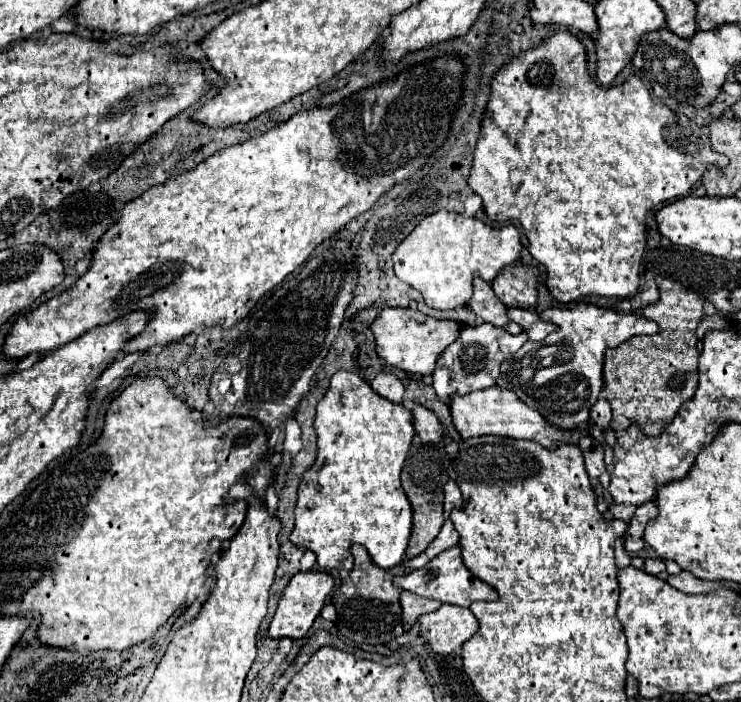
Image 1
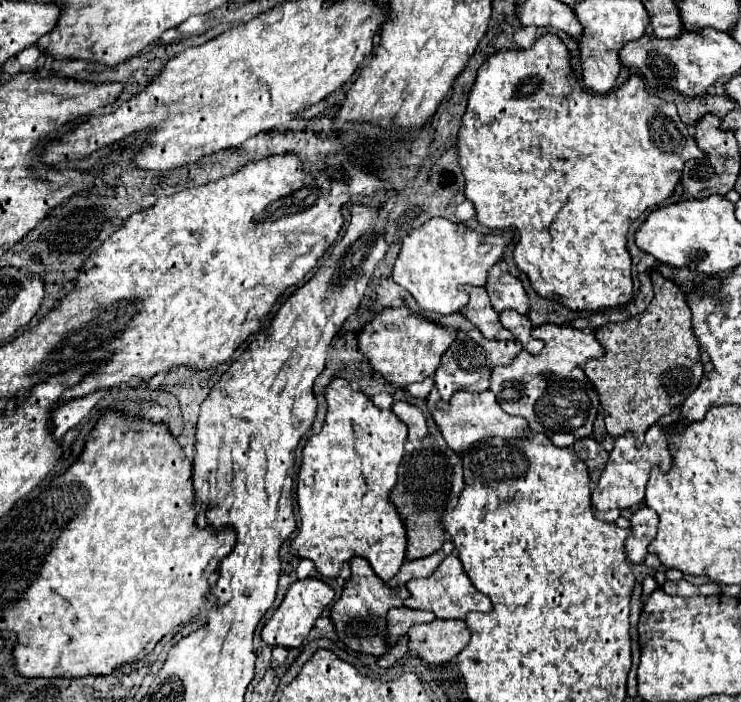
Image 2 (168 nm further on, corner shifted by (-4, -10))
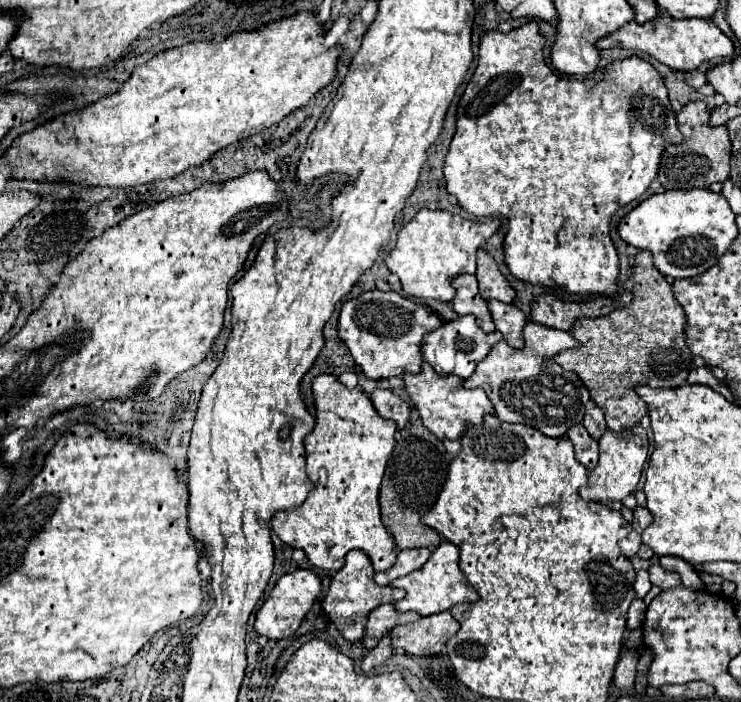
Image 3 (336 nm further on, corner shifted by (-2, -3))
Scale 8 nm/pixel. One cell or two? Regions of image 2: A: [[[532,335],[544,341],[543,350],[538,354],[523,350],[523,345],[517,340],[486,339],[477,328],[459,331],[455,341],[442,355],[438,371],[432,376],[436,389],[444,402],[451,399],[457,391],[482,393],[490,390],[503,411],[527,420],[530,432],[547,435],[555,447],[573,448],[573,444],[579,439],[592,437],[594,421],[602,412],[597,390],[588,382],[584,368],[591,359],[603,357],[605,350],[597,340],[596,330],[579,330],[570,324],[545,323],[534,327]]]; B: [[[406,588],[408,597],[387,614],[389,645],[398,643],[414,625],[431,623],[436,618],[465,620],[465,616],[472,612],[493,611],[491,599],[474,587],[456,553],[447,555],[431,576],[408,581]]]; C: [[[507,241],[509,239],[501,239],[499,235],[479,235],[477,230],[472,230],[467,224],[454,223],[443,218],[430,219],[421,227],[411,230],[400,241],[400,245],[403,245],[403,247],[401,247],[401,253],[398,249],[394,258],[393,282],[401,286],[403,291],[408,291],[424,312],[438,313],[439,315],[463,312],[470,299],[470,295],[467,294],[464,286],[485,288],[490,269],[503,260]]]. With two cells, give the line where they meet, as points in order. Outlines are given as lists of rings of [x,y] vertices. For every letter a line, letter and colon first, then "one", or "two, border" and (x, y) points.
A: two, border (524, 350), (521, 350), (510, 362), (494, 366), (490, 370), (489, 389)
B: two, border (402, 604), (411, 608), (430, 610), (436, 617)
C: one

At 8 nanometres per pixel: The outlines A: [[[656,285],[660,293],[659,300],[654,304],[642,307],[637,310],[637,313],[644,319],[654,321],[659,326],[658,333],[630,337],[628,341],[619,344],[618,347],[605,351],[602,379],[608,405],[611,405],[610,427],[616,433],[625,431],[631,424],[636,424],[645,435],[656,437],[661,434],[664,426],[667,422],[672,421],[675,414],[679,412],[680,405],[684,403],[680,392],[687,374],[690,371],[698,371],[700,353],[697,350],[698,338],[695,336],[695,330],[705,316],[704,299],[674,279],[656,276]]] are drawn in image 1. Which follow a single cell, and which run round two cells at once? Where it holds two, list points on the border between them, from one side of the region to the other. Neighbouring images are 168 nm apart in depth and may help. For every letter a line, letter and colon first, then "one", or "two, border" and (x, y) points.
A: one

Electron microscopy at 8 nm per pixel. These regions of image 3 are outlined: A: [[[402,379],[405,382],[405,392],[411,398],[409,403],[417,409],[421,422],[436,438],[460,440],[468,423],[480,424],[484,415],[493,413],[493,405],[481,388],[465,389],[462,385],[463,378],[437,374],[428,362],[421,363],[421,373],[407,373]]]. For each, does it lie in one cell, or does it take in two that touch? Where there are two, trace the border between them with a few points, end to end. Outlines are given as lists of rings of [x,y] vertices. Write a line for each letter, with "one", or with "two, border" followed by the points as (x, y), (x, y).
A: one

